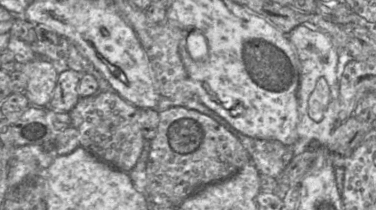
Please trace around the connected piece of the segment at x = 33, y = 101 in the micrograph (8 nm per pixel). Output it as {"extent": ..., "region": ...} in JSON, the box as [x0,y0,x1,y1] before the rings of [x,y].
{"extent":[18,57,59,107],"region":[[[41,57],[18,66],[22,66],[22,71],[27,77],[25,95],[30,105],[48,107],[59,74],[57,67],[48,59]]]}

